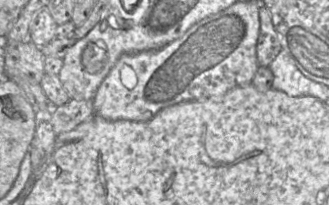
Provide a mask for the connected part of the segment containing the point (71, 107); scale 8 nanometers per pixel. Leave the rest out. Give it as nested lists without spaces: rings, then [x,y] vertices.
[[[69,99],[59,107],[52,107],[52,127],[58,137],[69,133],[95,115],[93,100]]]

